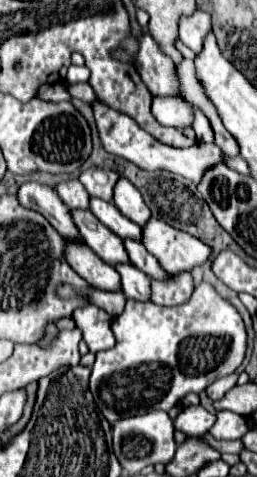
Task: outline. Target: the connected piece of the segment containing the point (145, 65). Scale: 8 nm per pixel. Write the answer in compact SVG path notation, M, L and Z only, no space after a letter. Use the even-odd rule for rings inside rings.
M142 32L138 38L136 70L154 96L176 96L176 78L172 78L172 58L156 44L156 40Z

